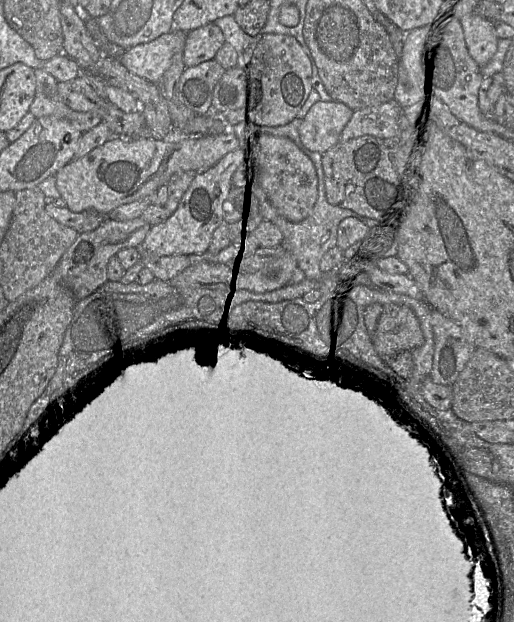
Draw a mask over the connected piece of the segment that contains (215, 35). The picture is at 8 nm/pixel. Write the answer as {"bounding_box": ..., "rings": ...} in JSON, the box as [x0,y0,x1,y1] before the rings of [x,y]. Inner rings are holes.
{"bounding_box":[183,23,224,67],"rings":[[[215,23],[187,33],[183,51],[185,66],[193,67],[213,60],[224,43],[224,34]]]}

